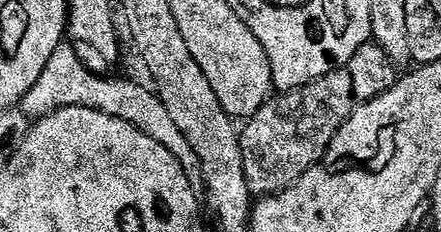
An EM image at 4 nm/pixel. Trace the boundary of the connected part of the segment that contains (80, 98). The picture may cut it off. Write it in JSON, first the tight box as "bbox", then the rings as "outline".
{"bbox":[24,41,203,193],"outline":[[[64,41],[52,53],[52,57],[48,57],[40,77],[30,86],[30,92],[24,96],[25,102],[30,102],[31,109],[39,111],[37,114],[45,117],[51,111],[59,111],[61,107],[87,107],[128,121],[138,131],[152,137],[152,141],[164,145],[164,149],[168,149],[168,153],[172,153],[172,157],[180,161],[192,189],[197,193],[201,192],[203,186],[200,157],[196,157],[192,145],[188,145],[188,139],[184,137],[184,133],[180,133],[176,121],[172,121],[168,109],[164,109],[157,94],[153,90],[145,91],[138,83],[121,83],[118,79],[101,79],[100,76],[93,75],[82,64],[82,59],[77,53],[79,54],[69,42]]]}

